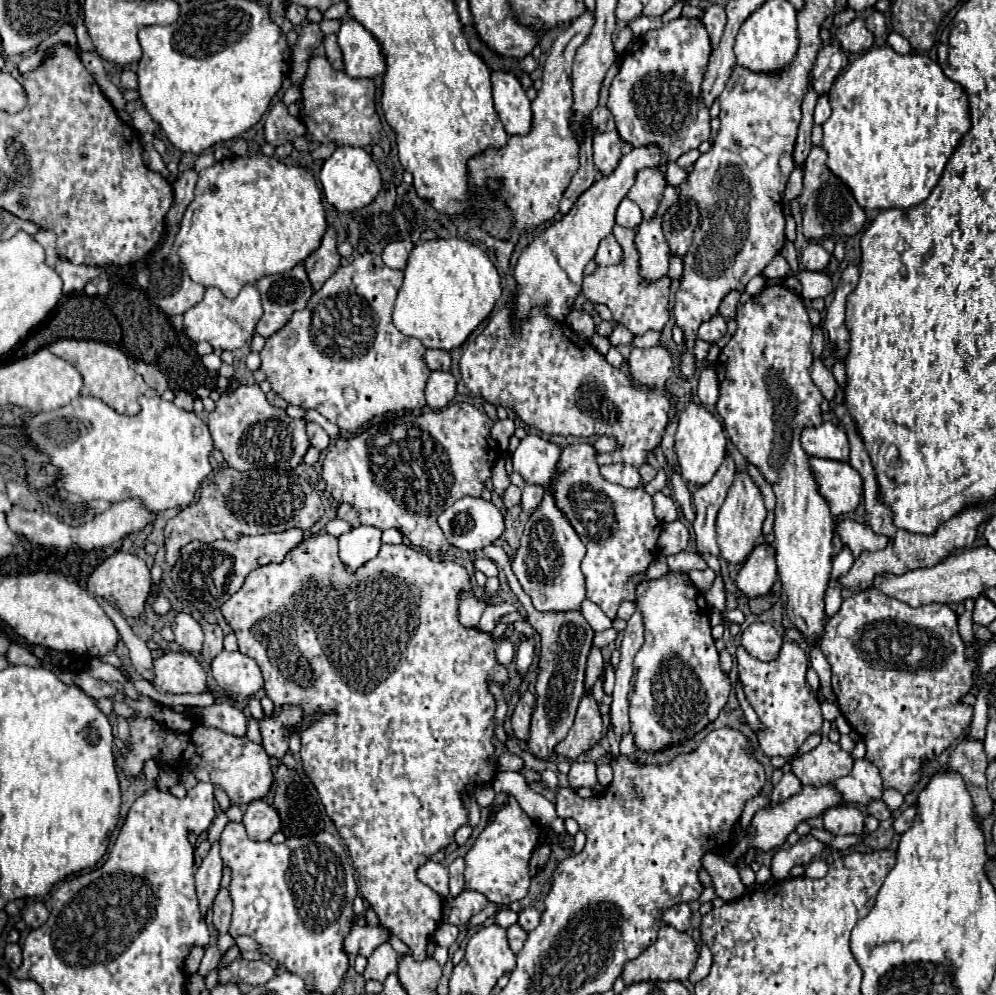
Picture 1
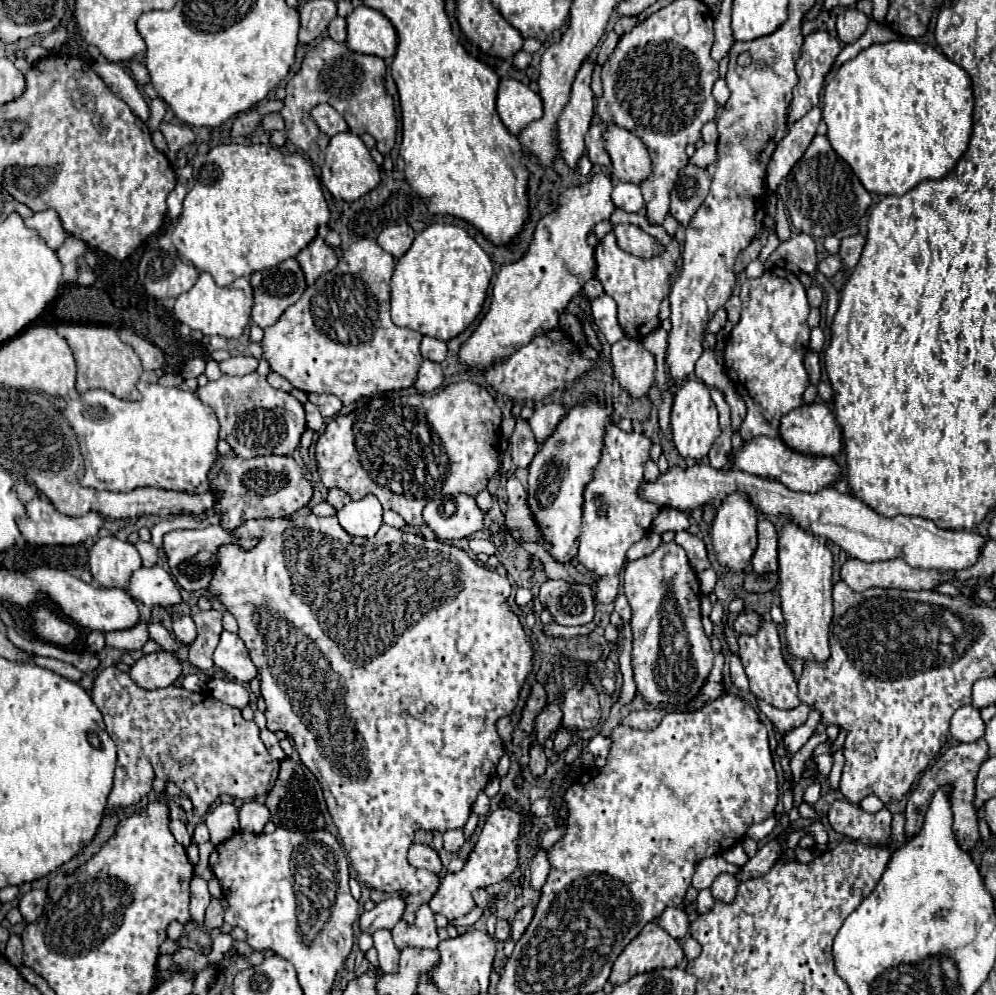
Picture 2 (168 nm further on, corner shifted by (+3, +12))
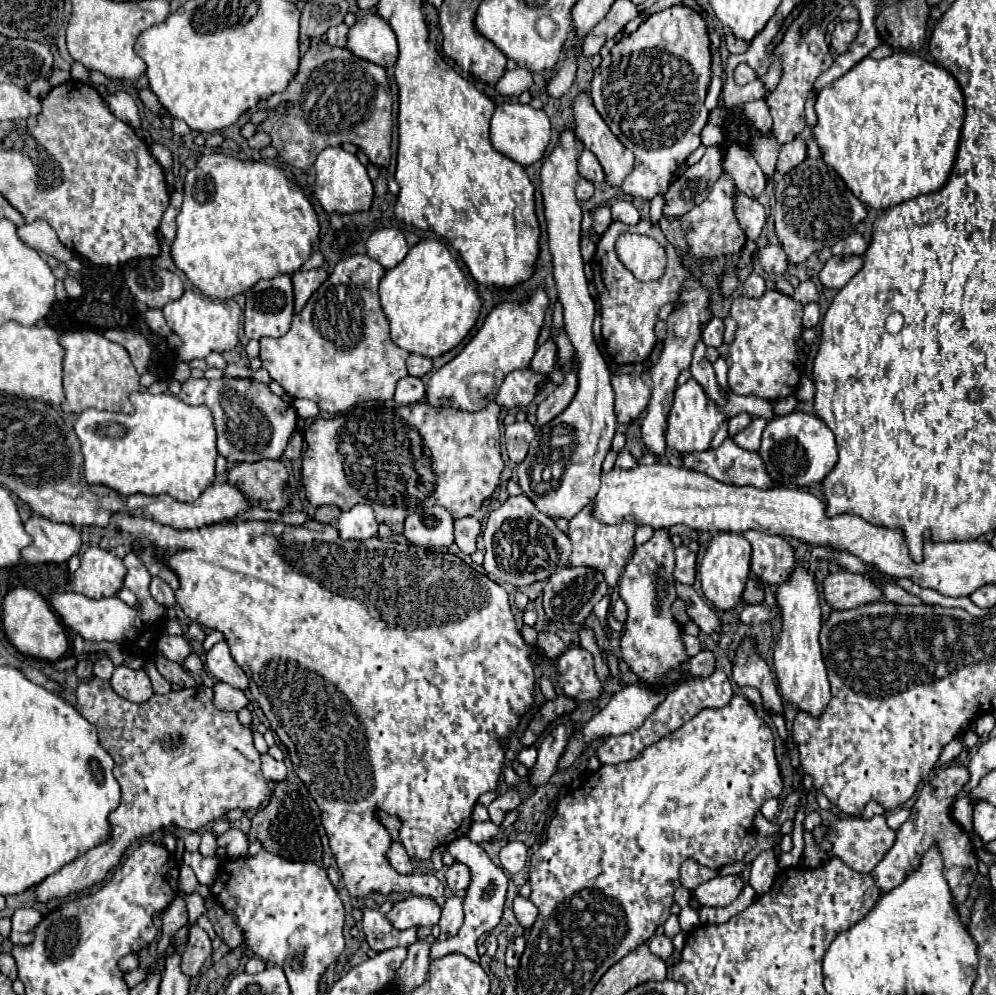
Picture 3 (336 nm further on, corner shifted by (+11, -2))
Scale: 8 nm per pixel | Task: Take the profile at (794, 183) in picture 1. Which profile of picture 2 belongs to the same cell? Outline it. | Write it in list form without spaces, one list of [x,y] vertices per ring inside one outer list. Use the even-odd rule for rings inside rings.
[[[811,109],[801,121],[787,127],[787,135],[781,139],[767,165],[767,185],[775,193],[779,181],[791,171],[791,167],[801,159],[811,139],[815,137],[817,125],[821,121],[821,109]]]

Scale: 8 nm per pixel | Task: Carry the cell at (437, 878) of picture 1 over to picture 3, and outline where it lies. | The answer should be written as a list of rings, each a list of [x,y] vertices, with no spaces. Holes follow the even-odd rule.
[[[393,843],[389,853],[387,853],[387,859],[389,863],[393,865],[393,869],[397,873],[413,873],[413,863],[411,863],[411,857],[407,855],[405,847],[401,843]]]

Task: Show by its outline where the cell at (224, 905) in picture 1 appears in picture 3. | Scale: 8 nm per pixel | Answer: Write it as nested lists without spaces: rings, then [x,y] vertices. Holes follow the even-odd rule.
[[[193,925],[191,933],[189,933],[187,949],[183,953],[183,963],[181,963],[183,973],[187,973],[189,977],[195,977],[209,955],[211,955],[211,937],[209,937],[209,933],[205,929]]]

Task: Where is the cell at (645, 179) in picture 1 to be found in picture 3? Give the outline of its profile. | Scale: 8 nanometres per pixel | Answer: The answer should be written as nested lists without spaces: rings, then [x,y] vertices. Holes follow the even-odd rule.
[[[581,93],[575,99],[575,135],[601,163],[605,181],[613,187],[621,187],[625,175],[633,171],[633,153],[621,145],[621,141],[609,131],[607,123],[595,111],[591,99]]]

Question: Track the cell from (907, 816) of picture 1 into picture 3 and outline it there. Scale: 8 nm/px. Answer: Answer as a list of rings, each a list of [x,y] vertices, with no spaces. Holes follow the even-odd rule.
[[[951,763],[949,767],[941,767],[937,771],[937,775],[929,783],[923,785],[923,789],[919,791],[917,801],[911,809],[909,819],[897,831],[895,845],[885,855],[885,859],[873,869],[873,877],[881,891],[891,891],[893,887],[897,887],[905,879],[907,871],[915,869],[919,865],[921,855],[927,851],[927,847],[937,843],[939,851],[943,855],[943,861],[945,861],[945,879],[953,891],[955,903],[959,905],[967,899],[969,887],[977,873],[977,859],[973,853],[975,847],[973,847],[969,835],[965,831],[961,831],[961,825],[951,817],[951,807],[955,803],[955,797],[965,787],[967,781],[969,781],[969,769],[963,763]]]

